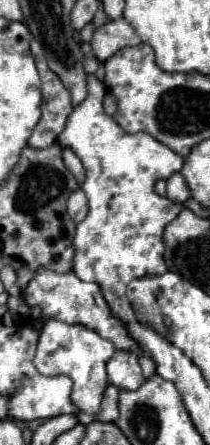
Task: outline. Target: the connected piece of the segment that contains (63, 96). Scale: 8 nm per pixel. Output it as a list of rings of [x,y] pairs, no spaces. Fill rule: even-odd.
[[[37,40],[31,42],[31,54],[35,58],[39,78],[41,78],[41,92],[43,92],[41,112],[43,114],[27,144],[33,148],[49,148],[55,142],[55,138],[61,134],[61,130],[65,128],[67,116],[73,112],[73,106],[71,106],[71,96],[67,88],[61,84],[57,74],[49,70],[43,48]]]

